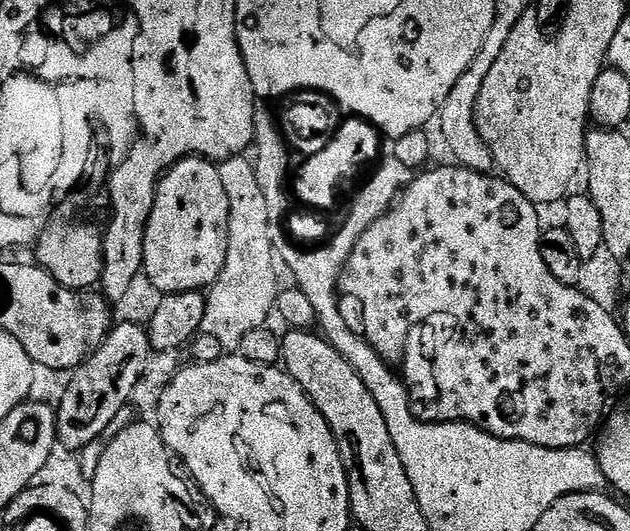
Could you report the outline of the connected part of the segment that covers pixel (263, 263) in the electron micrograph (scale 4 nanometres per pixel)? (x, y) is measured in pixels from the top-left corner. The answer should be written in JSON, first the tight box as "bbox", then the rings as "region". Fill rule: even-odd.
{"bbox":[201,155,280,338],"region":[[[245,155],[233,156],[218,164],[220,183],[228,193],[228,254],[224,262],[224,270],[218,275],[218,280],[209,289],[206,299],[206,317],[203,320],[201,331],[211,336],[213,332],[222,332],[223,336],[240,336],[245,338],[246,333],[263,327],[267,323],[270,312],[275,311],[280,283],[278,272],[274,269],[276,253],[272,234],[269,228],[268,205],[260,183],[257,181],[257,172],[254,164]]]}

